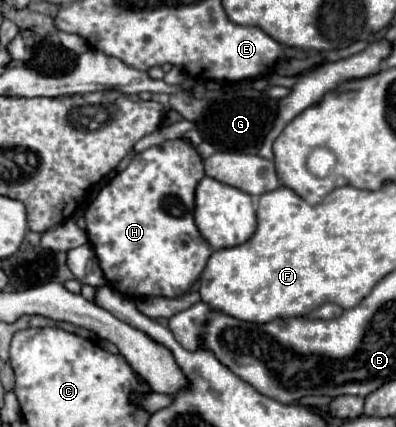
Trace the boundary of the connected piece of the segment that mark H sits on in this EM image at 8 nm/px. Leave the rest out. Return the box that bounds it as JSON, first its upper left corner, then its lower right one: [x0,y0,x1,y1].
[85,139,211,297]

